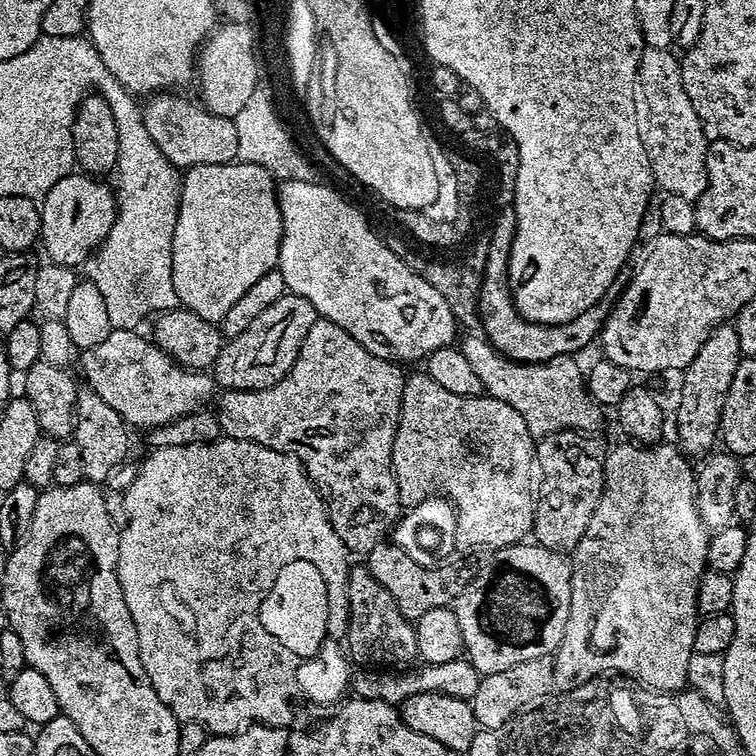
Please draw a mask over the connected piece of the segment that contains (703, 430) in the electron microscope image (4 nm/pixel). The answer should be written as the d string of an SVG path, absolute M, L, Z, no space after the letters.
M725 322L702 342L702 350L694 354L694 362L682 369L684 377L680 380L680 401L676 404L675 439L685 456L703 458L717 447L722 406L726 406L726 394L730 394L730 382L734 382L734 370L738 370L741 359L736 325Z

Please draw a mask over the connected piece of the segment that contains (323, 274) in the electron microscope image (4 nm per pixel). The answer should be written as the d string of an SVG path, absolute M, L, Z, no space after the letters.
M286 180L279 185L278 195L280 198L280 213L282 214L282 242L280 243L280 262L278 270L284 279L285 289L291 295L306 298L306 302L310 302L314 306L317 317L334 322L338 326L342 326L342 330L346 330L346 334L350 334L350 338L354 338L358 342L362 342L362 346L366 346L366 350L370 350L370 354L374 354L378 358L386 358L387 360L395 360L397 362L405 362L404 360L420 360L423 361L431 352L439 348L447 348L453 343L452 340L458 333L458 325L454 314L446 304L446 300L432 286L424 274L415 272L408 260L403 256L394 254L394 251L387 248L382 236L375 232L368 225L368 220L351 204L348 200L343 200L338 193L332 188L327 188L324 184L316 184L312 180Z

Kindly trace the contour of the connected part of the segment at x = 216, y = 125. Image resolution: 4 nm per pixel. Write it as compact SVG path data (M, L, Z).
M165 90L149 95L142 104L146 134L150 134L150 138L158 146L158 150L162 150L164 157L178 170L187 170L199 164L233 163L238 154L238 126L235 119L218 117L208 112L199 103L191 104L190 101L183 100L182 97L176 95L180 94L173 94L171 91Z

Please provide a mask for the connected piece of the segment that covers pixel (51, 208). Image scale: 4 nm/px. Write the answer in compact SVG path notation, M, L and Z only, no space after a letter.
M69 174L63 176L54 186L50 186L48 193L42 197L40 204L40 238L39 243L44 244L44 252L53 264L64 264L75 269L76 264L83 265L88 257L99 248L100 244L110 234L110 226L116 221L116 193L111 187L104 185L105 181L93 178L87 174Z

